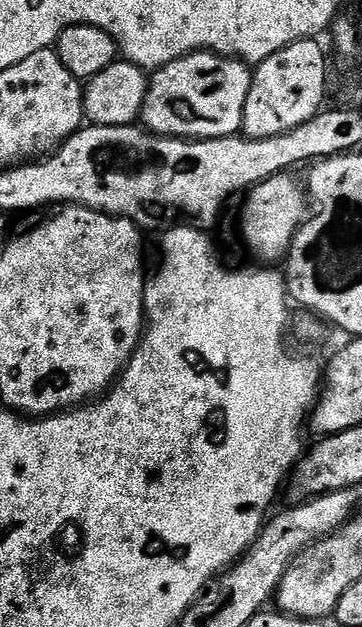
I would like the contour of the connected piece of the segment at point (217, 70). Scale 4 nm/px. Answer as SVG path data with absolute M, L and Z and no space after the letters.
M194 51L152 72L140 122L146 131L152 131L154 135L171 135L174 139L223 139L236 136L241 131L243 109L247 105L247 93L251 93L252 84L253 71L245 60L230 59L213 51Z

